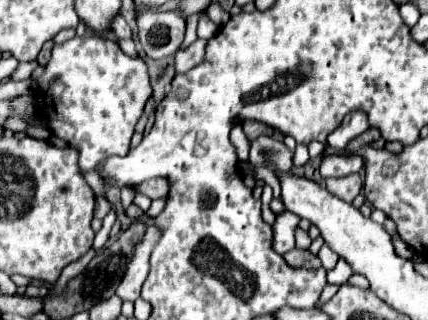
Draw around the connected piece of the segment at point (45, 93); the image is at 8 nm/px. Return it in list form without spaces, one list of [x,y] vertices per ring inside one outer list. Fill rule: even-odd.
[[[74,36],[62,44],[54,44],[52,56],[44,68],[44,74],[36,78],[36,116],[52,130],[52,134],[64,140],[70,148],[78,150],[78,166],[82,170],[94,170],[100,160],[110,156],[126,156],[130,150],[130,138],[134,126],[144,112],[146,102],[152,96],[152,84],[148,78],[148,68],[142,58],[126,56],[114,40],[104,40],[96,36]]]

